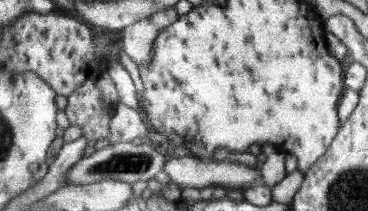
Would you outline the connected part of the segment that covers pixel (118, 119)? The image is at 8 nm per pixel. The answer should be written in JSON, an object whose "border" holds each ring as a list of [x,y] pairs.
{"border":[[[121,102],[117,104],[109,122],[109,132],[109,138],[95,143],[96,150],[113,143],[133,142],[135,138],[145,139],[148,136],[148,129],[142,121],[142,114]]]}

